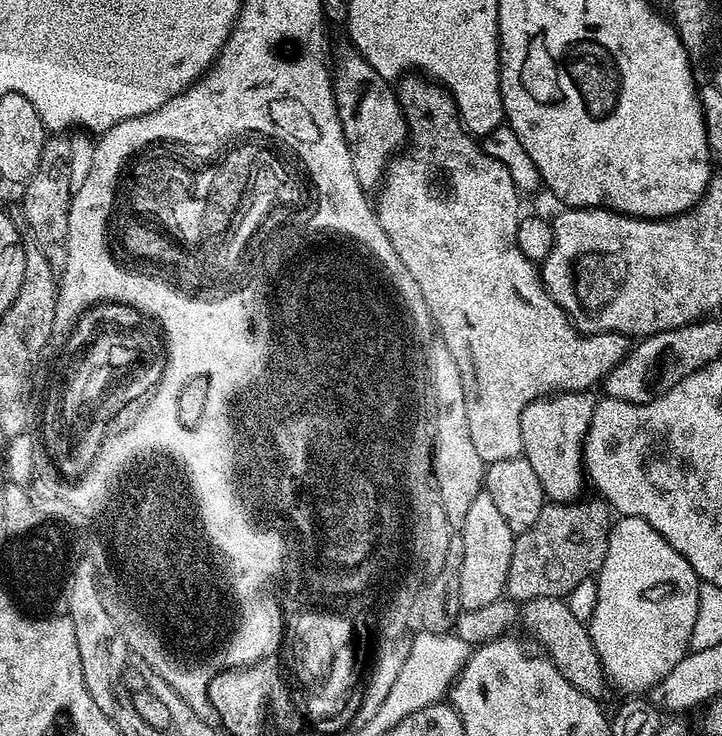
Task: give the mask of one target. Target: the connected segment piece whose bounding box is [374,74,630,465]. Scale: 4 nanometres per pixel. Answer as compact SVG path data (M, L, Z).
M408 74L399 81L398 99L400 107L404 110L404 118L408 122L410 147L403 154L393 156L389 160L387 168L384 169L384 179L378 185L378 191L375 193L377 196L374 196L376 217L382 226L384 236L392 243L393 249L400 259L401 269L404 272L409 272L411 277L417 279L418 287L422 290L422 296L429 308L431 323L434 325L435 331L444 328L443 336L448 336L448 340L456 340L456 361L458 362L456 367L458 373L461 374L462 394L465 396L466 420L469 423L470 441L478 452L478 458L485 465L502 462L506 458L521 455L524 451L520 421L522 420L522 410L526 410L526 406L530 402L534 402L539 396L557 392L583 392L595 389L595 384L597 387L604 377L610 374L610 370L614 370L614 366L618 366L618 362L624 360L624 355L630 347L630 340L629 337L621 336L615 332L601 332L599 334L577 332L572 321L568 319L568 315L558 307L555 300L550 298L550 294L544 288L543 280L540 279L537 265L528 260L526 254L522 254L522 250L518 250L516 245L518 226L522 219L522 211L520 212L521 193L506 166L484 152L481 145L469 135L464 125L460 123L460 116L456 112L456 103L452 101L452 97L448 95L447 91L423 75Z

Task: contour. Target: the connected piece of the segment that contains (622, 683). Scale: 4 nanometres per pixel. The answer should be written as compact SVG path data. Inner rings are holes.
M620 516L610 530L606 558L594 577L594 583L596 583L596 605L592 608L592 617L587 617L586 623L590 638L596 643L596 653L604 667L604 675L610 678L611 683L613 680L622 691L628 692L624 694L647 693L655 684L662 682L662 678L666 678L666 674L674 666L678 666L678 662L682 662L682 658L690 651L690 634L694 634L694 618L698 618L698 594L702 581L690 566L690 562L686 562L686 558L682 558L682 554L678 554L678 550L674 550L674 546L670 546L670 542L666 542L666 538L662 538L662 534L654 530L654 526L650 526L650 522L637 516Z

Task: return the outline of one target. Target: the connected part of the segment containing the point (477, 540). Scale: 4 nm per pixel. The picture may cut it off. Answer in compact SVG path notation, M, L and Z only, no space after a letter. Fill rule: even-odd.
M483 490L479 491L470 502L466 516L458 528L459 568L454 573L456 596L463 611L482 610L490 602L501 599L508 587L510 554L514 550L516 536L506 526L506 518L498 511L494 498Z

